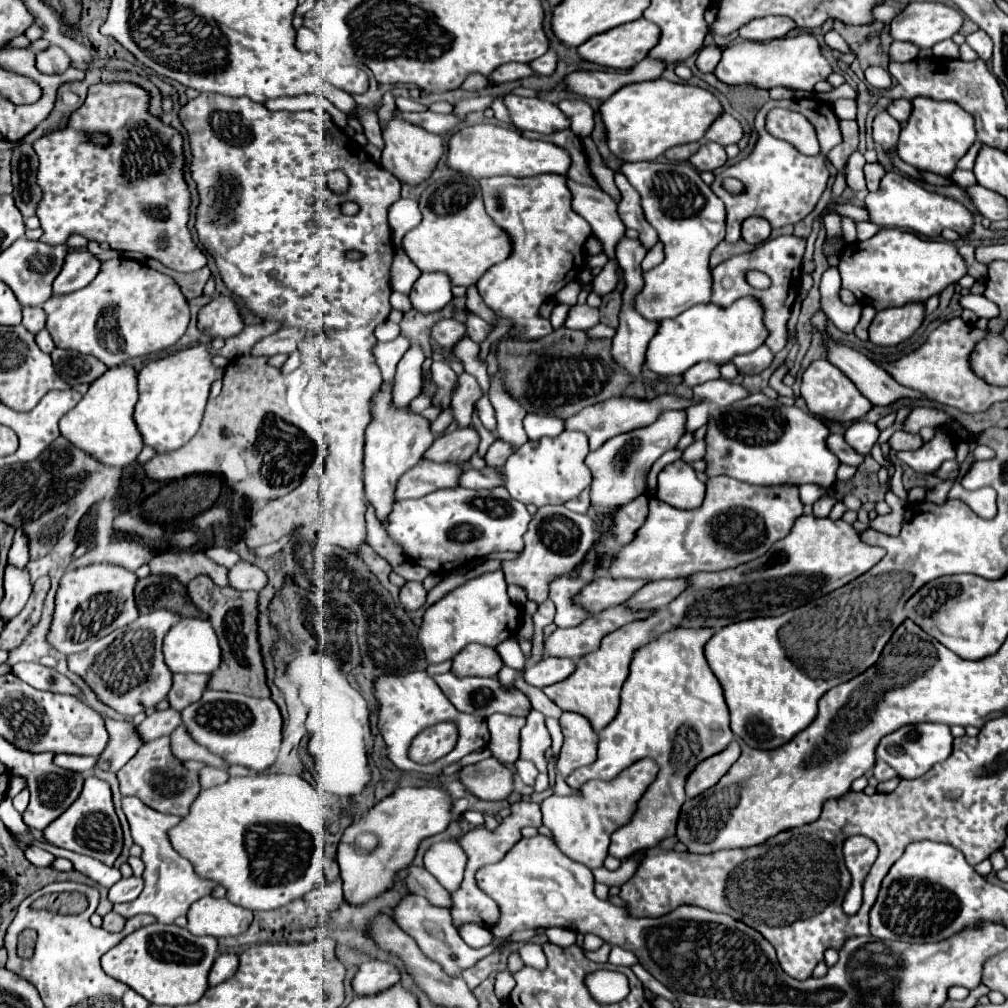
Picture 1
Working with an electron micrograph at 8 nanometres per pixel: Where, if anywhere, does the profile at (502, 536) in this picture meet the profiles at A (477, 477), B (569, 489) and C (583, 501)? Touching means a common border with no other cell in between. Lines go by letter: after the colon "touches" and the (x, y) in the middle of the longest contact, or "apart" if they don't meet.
A: touches (479, 488)
B: touches (513, 498)
C: apart

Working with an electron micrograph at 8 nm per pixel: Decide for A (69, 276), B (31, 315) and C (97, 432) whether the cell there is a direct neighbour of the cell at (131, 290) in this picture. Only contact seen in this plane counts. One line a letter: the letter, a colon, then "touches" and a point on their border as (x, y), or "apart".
A: touches (80, 288)
B: touches (45, 314)
C: touches (117, 365)

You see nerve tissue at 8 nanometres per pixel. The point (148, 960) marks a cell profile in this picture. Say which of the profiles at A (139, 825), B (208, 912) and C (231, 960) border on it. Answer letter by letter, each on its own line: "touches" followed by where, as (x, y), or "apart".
A: touches (165, 923)
B: touches (198, 935)
C: touches (209, 970)

